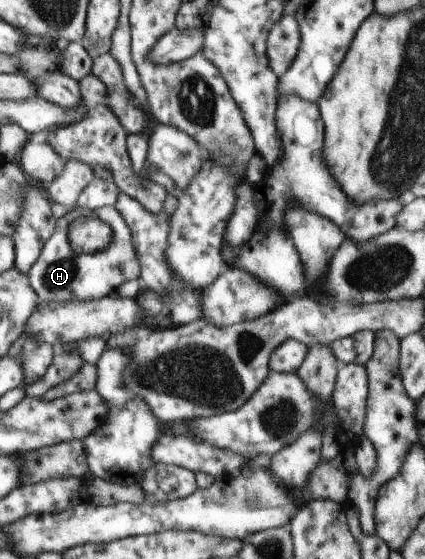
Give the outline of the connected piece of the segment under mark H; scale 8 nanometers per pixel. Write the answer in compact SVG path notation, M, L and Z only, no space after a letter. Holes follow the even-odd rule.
M77 206L56 220L53 235L43 245L41 255L33 263L27 277L29 277L30 285L37 291L41 302L87 302L99 300L116 293L119 286L126 281L139 278L139 273L141 273L141 267L137 263L135 249L133 249L133 243L131 243L131 231L129 231L127 223L125 223L116 207L104 206L100 209L91 210ZM79 217L95 217L95 219L105 221L113 231L111 243L105 249L89 253L89 255L73 253L73 249L69 245L69 239L67 239L67 231L69 231L69 225Z

